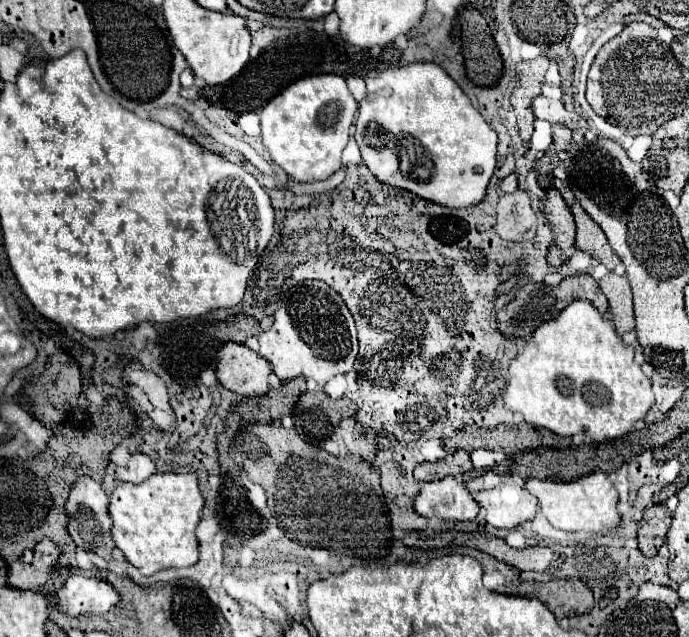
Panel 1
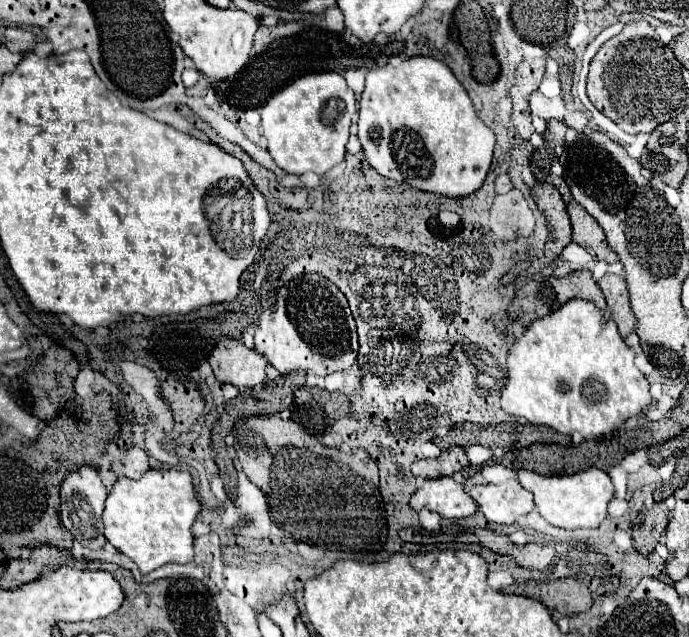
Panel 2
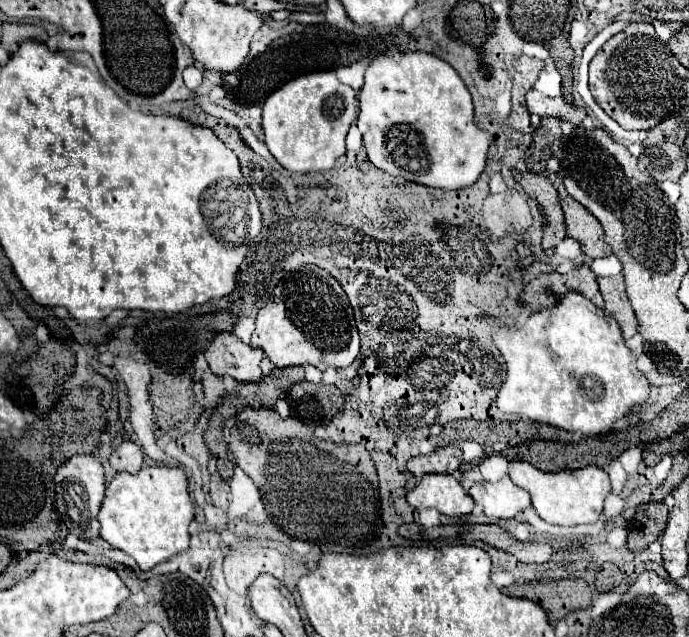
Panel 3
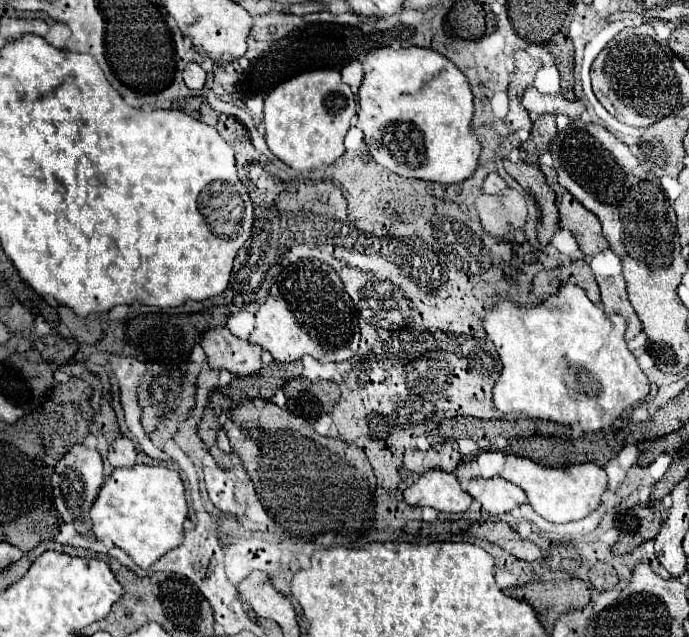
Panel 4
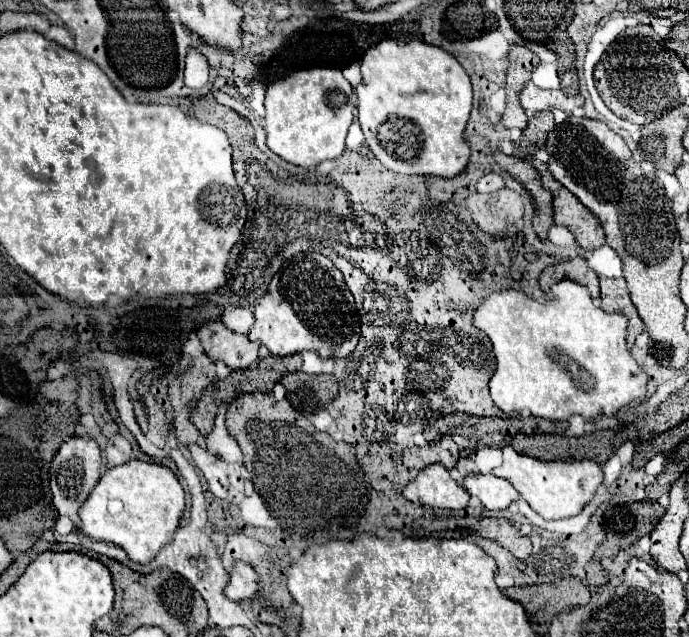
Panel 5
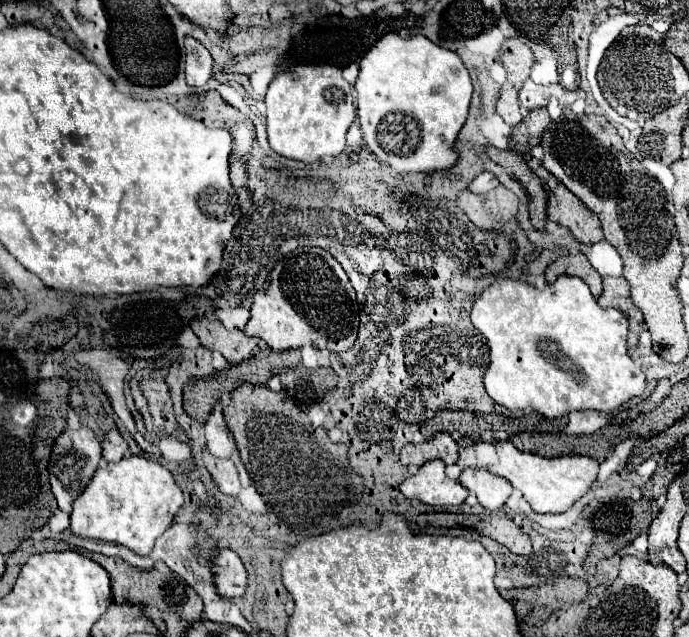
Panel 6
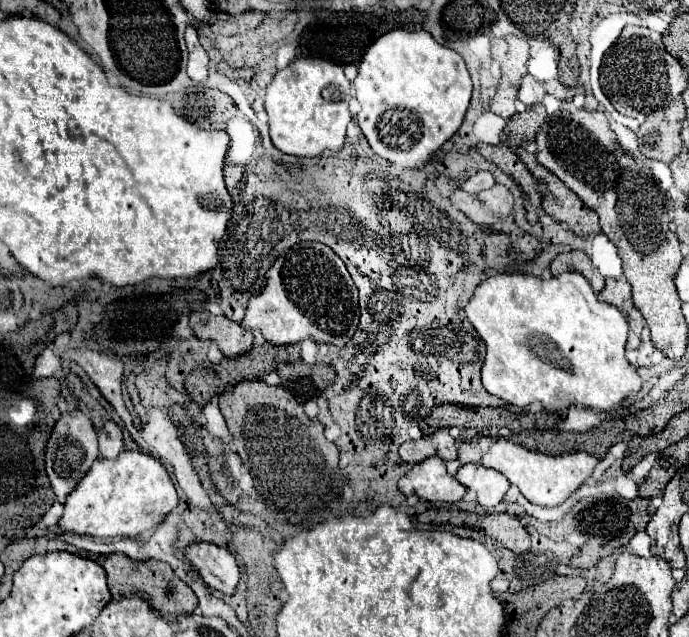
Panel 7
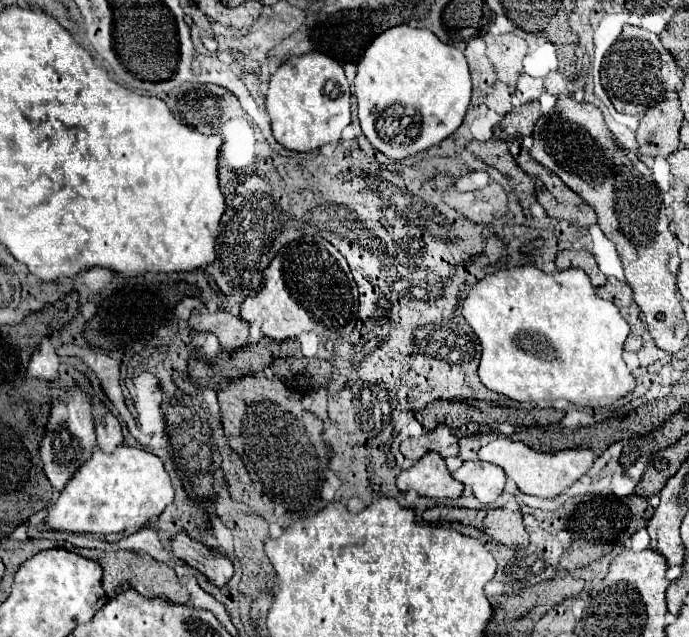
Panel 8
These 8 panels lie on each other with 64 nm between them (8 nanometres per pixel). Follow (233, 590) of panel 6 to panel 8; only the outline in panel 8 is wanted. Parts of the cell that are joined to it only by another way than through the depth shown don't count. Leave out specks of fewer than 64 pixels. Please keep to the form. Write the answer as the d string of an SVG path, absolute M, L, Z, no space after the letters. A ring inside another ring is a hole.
M184 532L172 540L172 550L178 558L182 558L186 564L202 572L218 588L224 588L234 576L234 564L226 554L214 548L208 548L202 542L192 540Z

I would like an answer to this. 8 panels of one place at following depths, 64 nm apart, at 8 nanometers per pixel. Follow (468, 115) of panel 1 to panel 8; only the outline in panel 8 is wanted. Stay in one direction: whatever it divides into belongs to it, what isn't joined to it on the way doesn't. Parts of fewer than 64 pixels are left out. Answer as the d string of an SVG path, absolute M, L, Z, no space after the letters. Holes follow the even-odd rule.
M406 24L388 28L366 48L354 78L360 128L370 144L392 160L416 156L418 152L424 152L448 138L464 120L466 108L470 104L470 92L470 72L464 54L458 48L440 42L430 30L410 28Z

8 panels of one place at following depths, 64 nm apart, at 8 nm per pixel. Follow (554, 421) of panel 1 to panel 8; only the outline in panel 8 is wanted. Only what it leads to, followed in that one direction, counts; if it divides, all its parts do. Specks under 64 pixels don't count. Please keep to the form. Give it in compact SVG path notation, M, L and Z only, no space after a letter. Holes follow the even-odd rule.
M534 264L498 270L482 278L462 304L462 316L482 342L480 380L482 384L510 400L532 404L538 400L564 398L576 406L610 406L626 392L636 388L636 380L622 360L624 340L630 324L622 318L616 304L596 296L584 270L568 268L544 274Z

